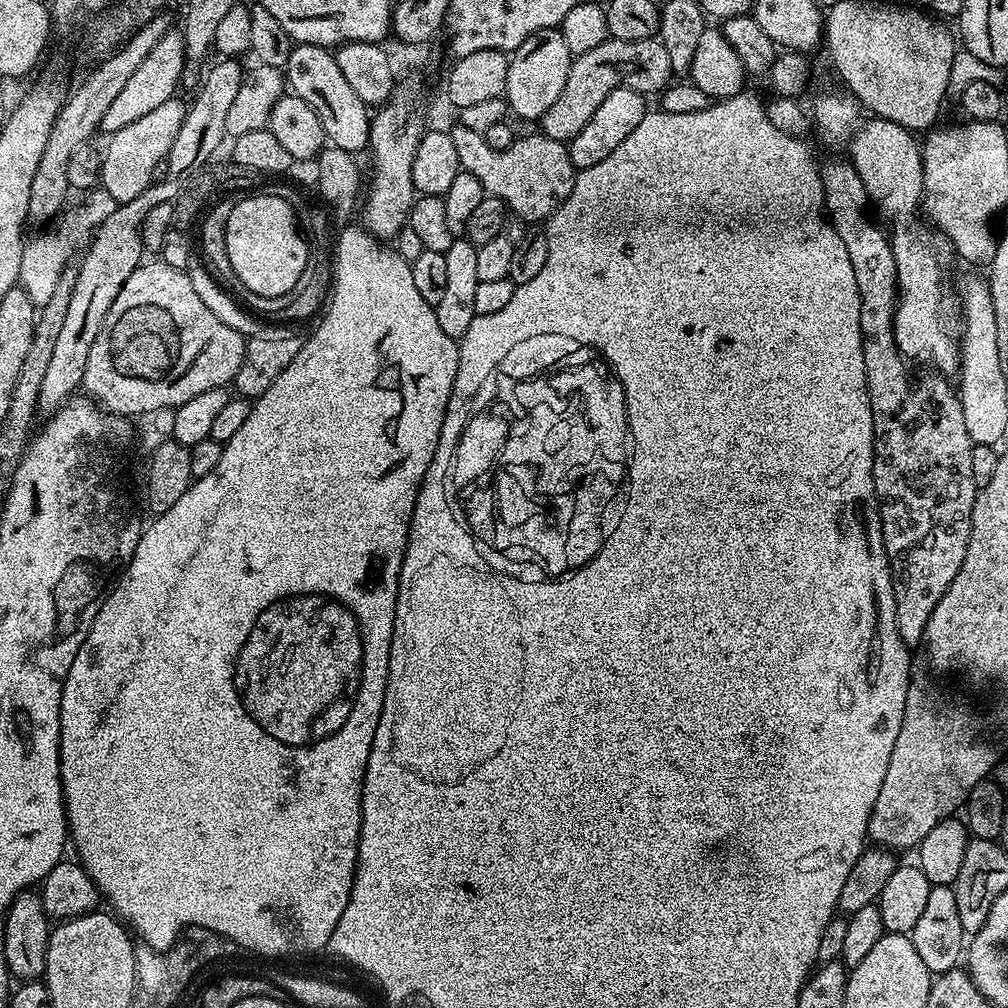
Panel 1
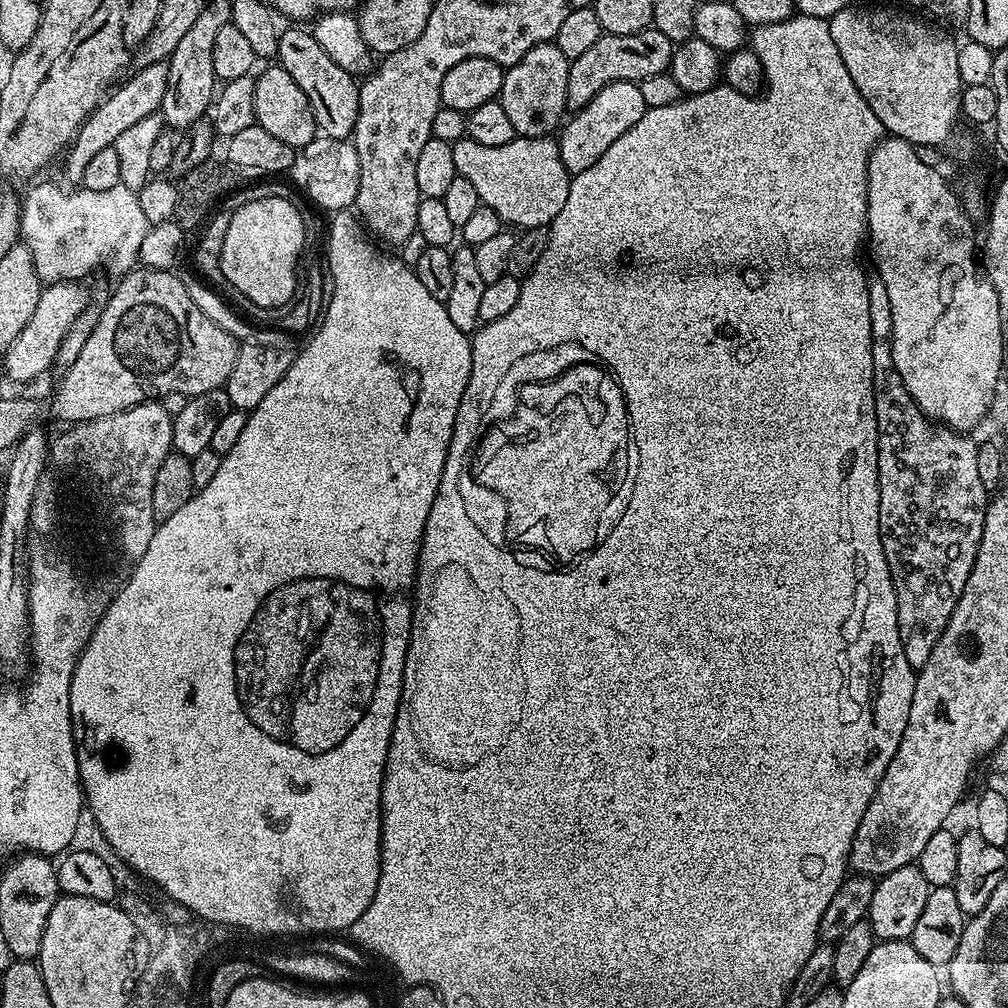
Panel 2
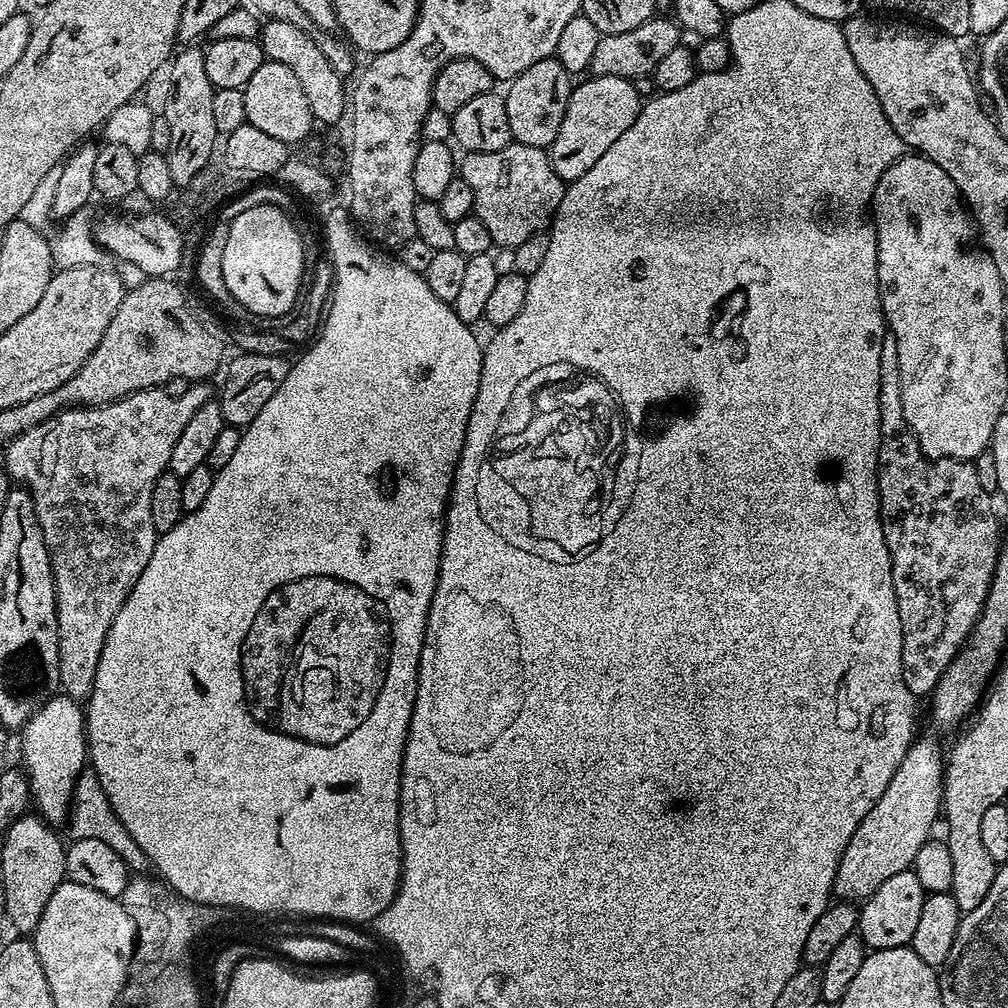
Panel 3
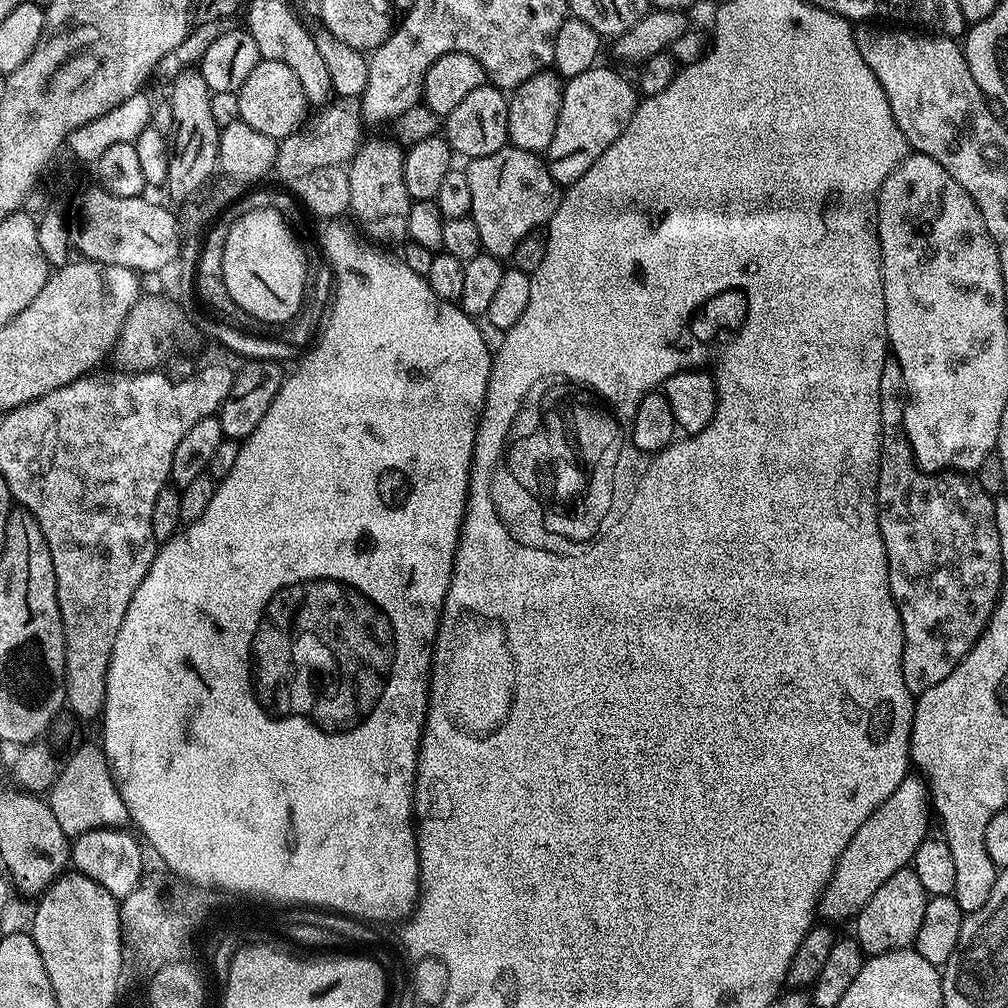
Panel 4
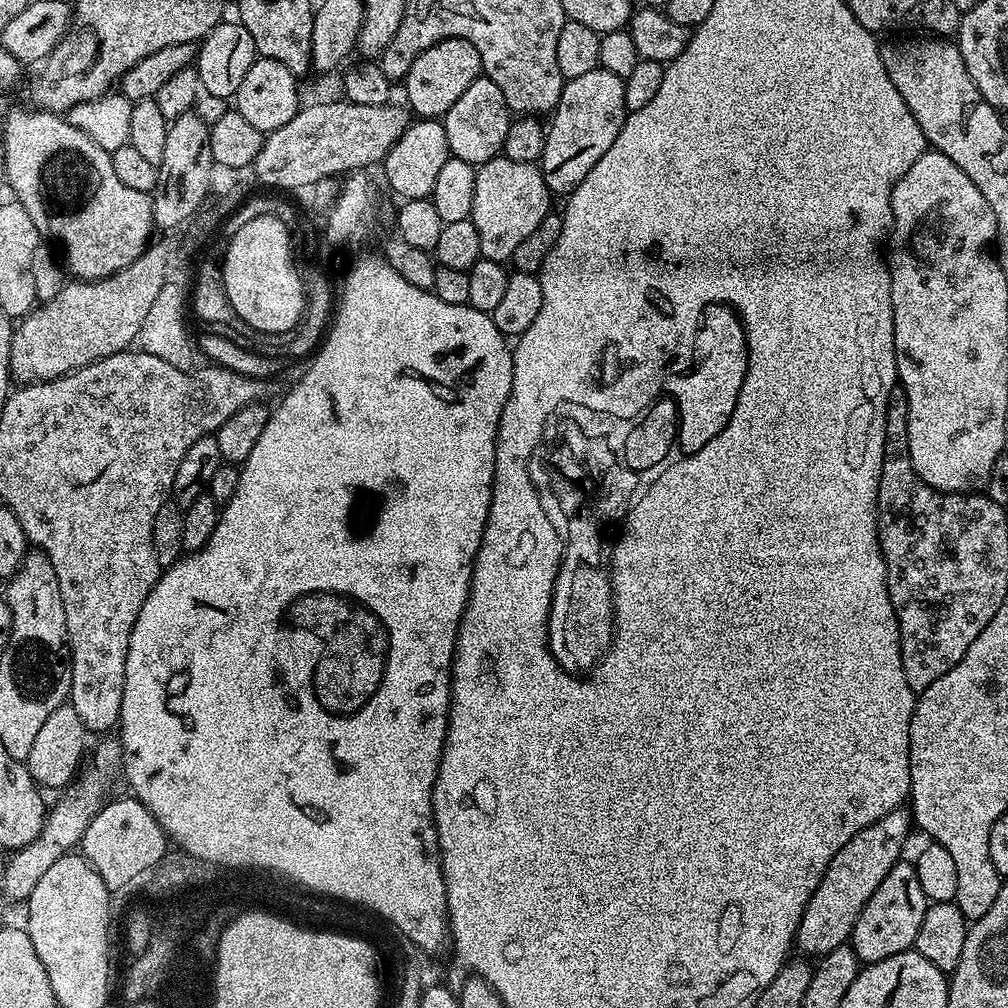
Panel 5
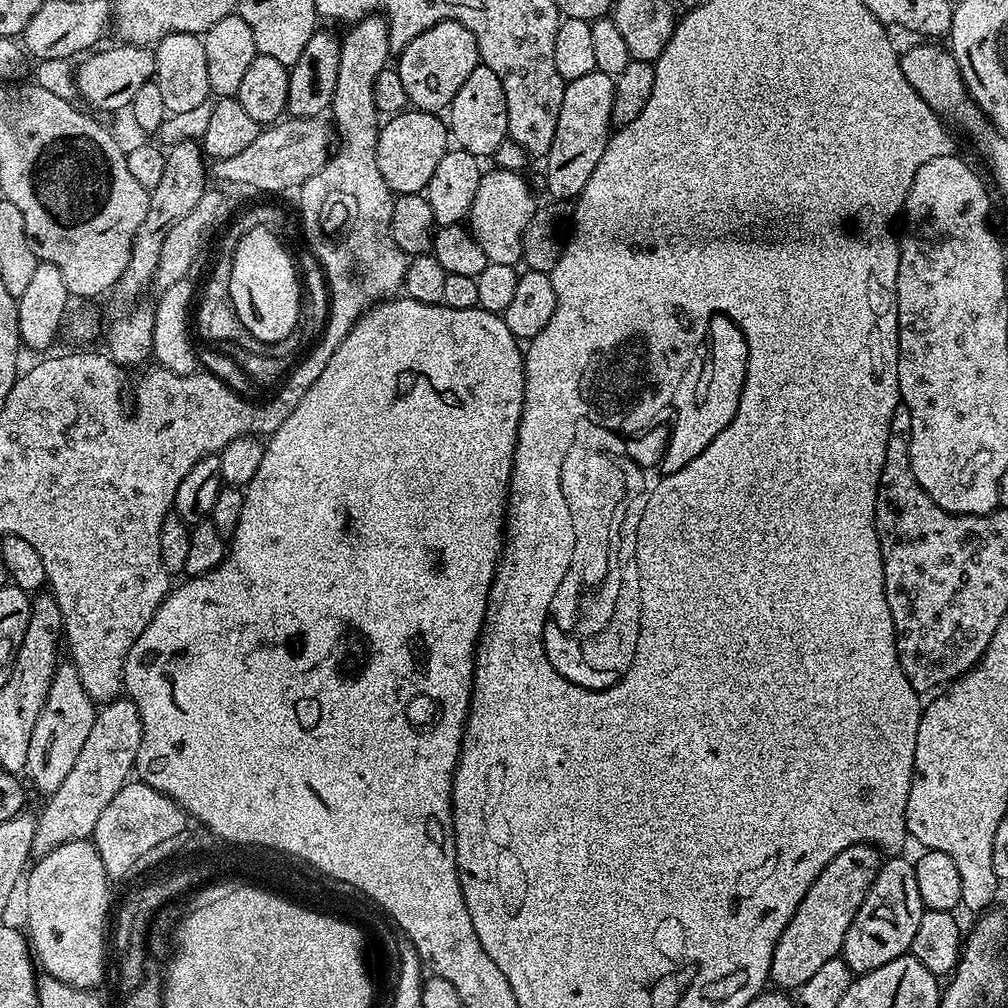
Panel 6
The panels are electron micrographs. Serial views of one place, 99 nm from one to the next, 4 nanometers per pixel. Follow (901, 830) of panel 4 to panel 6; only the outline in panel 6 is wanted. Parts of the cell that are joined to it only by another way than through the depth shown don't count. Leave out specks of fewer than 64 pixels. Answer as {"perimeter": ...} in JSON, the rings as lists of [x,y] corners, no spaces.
{"perimeter":[[[855,844],[842,850],[842,854],[818,874],[810,890],[806,890],[806,898],[798,902],[794,918],[790,918],[786,930],[782,930],[782,938],[778,938],[774,946],[770,980],[777,989],[800,988],[806,978],[811,978],[822,965],[843,953],[846,930],[850,930],[850,922],[854,922],[854,914],[858,914],[858,906],[862,906],[881,863],[879,848],[871,844]]]}

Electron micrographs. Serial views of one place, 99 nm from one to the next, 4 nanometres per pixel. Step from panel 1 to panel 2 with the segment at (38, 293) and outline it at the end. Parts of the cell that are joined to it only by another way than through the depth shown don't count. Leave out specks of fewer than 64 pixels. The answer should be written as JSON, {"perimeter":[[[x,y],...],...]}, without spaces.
{"perimeter":[[[121,183],[110,186],[110,190],[86,190],[83,186],[69,190],[56,184],[35,184],[22,196],[19,239],[30,250],[34,266],[45,285],[58,284],[62,280],[83,281],[83,276],[90,275],[103,260],[108,260],[108,268],[115,274],[123,274],[137,263],[142,238],[146,238],[150,225],[146,214],[142,214],[142,202],[135,191]]]}

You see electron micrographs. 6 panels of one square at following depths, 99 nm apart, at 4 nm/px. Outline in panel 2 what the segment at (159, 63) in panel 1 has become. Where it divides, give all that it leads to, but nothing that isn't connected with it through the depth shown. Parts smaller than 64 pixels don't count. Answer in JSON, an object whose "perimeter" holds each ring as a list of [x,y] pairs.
{"perimeter":[[[167,63],[137,68],[131,74],[133,76],[128,81],[125,79],[119,87],[105,95],[99,106],[92,111],[92,115],[86,118],[84,125],[76,131],[72,143],[67,146],[68,157],[64,160],[64,176],[69,180],[67,181],[69,185],[79,185],[82,174],[86,174],[86,165],[90,162],[90,158],[94,158],[94,154],[99,154],[101,150],[113,147],[124,130],[150,115],[159,113],[162,94],[166,94]]]}

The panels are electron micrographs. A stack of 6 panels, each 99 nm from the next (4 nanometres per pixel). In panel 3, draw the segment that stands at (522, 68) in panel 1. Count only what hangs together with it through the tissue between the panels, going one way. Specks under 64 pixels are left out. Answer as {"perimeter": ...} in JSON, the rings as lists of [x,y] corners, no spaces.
{"perimeter":[[[554,58],[534,62],[534,66],[526,66],[522,74],[507,81],[508,92],[505,91],[503,97],[506,102],[506,118],[510,118],[513,141],[535,148],[551,149],[554,138],[558,138],[558,126],[562,126],[562,118],[566,114],[573,87],[573,73],[565,70],[562,62]]]}

